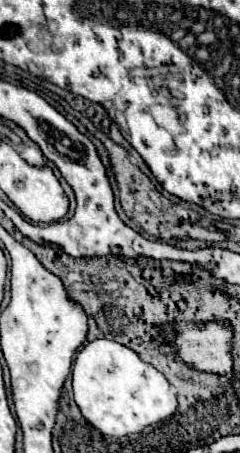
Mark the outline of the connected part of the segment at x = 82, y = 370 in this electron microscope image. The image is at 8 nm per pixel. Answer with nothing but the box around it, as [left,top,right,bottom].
[73,339,177,437]

